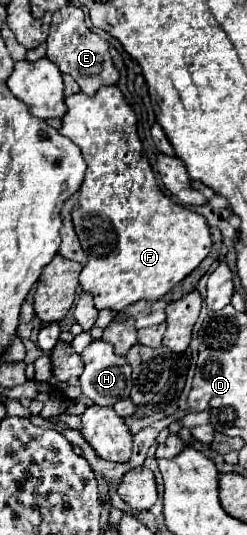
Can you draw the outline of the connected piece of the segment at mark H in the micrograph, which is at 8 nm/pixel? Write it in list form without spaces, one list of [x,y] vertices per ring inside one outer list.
[[[95,340],[83,354],[85,370],[79,376],[83,394],[99,406],[115,406],[119,400],[129,398],[131,366],[123,356],[113,352],[113,346]]]

